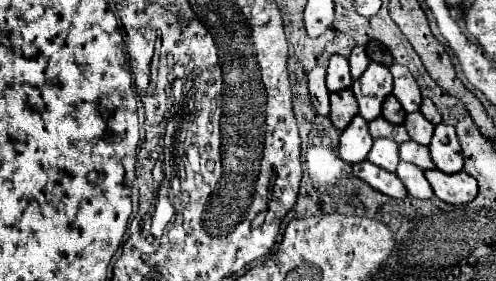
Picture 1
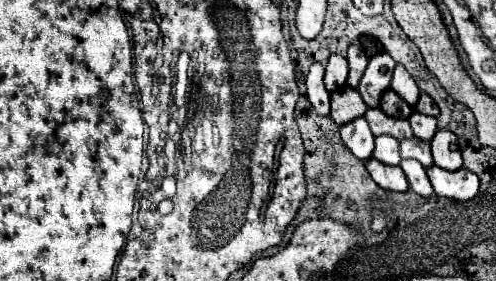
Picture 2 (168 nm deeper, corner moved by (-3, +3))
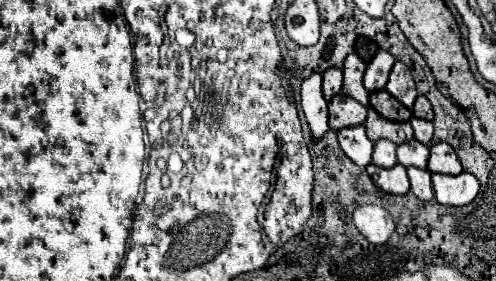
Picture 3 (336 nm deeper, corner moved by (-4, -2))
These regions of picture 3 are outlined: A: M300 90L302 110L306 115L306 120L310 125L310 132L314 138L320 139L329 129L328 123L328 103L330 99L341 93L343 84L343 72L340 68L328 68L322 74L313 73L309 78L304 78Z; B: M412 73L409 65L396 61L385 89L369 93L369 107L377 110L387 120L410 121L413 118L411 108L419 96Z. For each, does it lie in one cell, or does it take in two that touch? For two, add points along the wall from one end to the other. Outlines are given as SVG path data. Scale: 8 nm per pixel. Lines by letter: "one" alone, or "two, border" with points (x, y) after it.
A: two, border (321, 74), (321, 90), (323, 96), (328, 101)
B: two, border (384, 89), (397, 100), (410, 109)

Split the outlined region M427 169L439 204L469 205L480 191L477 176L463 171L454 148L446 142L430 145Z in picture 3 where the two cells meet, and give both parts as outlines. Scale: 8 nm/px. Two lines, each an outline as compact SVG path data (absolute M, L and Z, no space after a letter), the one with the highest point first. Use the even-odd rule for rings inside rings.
M446 142L430 145L427 169L430 173L448 175L458 175L463 171L454 148Z
M467 171L458 175L431 173L431 179L435 199L443 205L469 205L480 191L477 176Z

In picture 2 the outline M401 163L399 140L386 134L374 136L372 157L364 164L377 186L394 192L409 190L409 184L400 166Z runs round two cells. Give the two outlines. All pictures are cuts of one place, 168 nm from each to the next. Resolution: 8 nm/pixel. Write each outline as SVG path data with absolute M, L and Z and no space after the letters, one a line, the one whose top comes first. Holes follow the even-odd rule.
M386 134L374 136L374 151L372 157L385 165L400 166L402 156L399 140Z
M374 157L365 161L364 164L373 181L382 189L394 192L409 190L409 184L401 166L385 165L374 159Z

